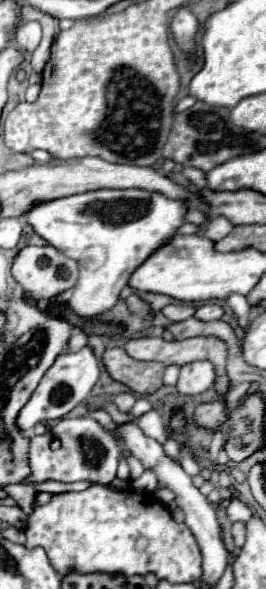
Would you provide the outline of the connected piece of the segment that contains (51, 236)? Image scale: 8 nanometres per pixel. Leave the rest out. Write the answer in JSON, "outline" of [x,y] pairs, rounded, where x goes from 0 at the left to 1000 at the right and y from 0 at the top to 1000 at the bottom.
{"outline":[[[380,321],[259,331],[199,341],[139,341],[86,365],[124,392],[184,416],[297,447],[297,480],[259,511],[267,528],[335,542],[410,528],[440,511],[485,467],[688,382],[703,351],[605,328],[538,321]]]}

